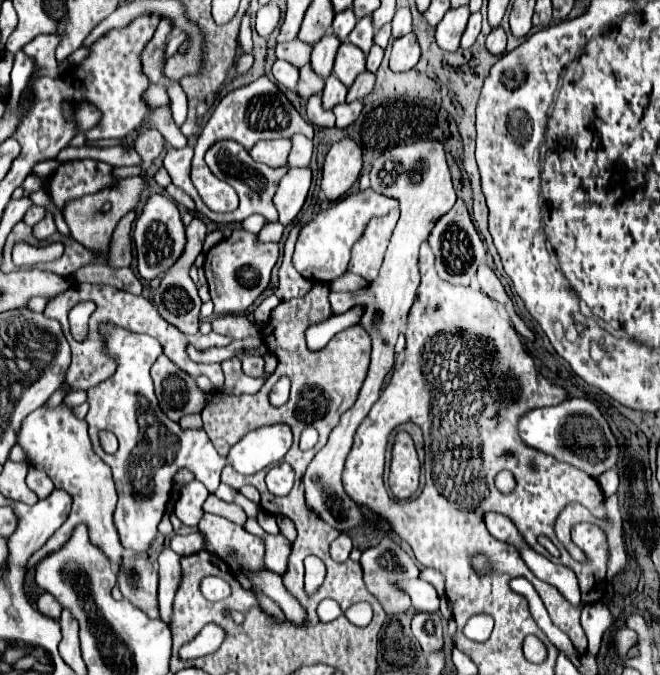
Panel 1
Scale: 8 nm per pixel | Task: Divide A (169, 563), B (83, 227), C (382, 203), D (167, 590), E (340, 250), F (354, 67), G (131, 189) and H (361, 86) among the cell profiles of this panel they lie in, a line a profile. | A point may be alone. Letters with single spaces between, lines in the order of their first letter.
A D
B G
C E
F
H

